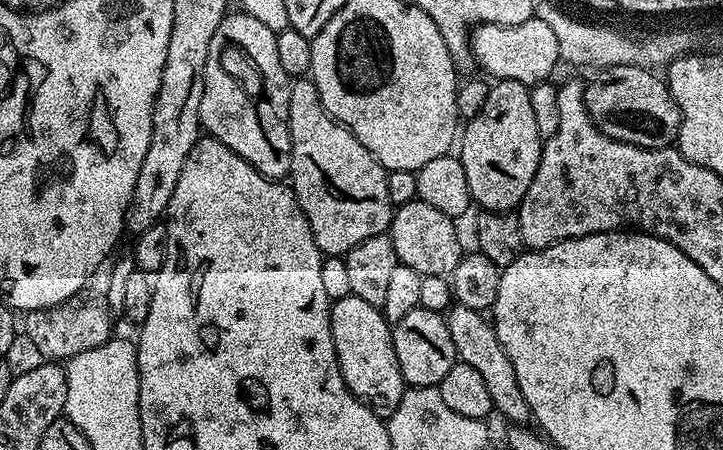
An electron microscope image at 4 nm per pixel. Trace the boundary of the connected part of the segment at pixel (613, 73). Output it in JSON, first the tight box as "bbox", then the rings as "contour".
{"bbox":[584,65,680,148],"contour":[[[616,65],[593,76],[596,77],[587,81],[584,90],[584,105],[593,126],[602,130],[604,136],[639,148],[671,148],[676,144],[676,135],[680,133],[680,111],[667,83],[655,71],[640,69],[636,65]]]}

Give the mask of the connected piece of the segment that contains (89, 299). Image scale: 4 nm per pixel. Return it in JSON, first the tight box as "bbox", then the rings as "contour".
{"bbox":[23,290,113,362],"contour":[[[81,290],[66,302],[55,304],[52,308],[39,308],[23,317],[23,335],[29,336],[38,345],[45,361],[67,362],[82,354],[82,350],[94,350],[94,346],[102,346],[113,339],[113,309],[103,295],[87,296],[86,293]]]}

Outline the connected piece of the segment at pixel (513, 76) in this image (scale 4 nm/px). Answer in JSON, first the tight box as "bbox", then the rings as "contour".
{"bbox":[470,18,558,86],"contour":[[[535,18],[514,26],[477,24],[470,33],[470,43],[475,63],[481,64],[489,72],[487,75],[496,80],[517,80],[531,86],[547,81],[556,68],[558,41],[554,30]]]}

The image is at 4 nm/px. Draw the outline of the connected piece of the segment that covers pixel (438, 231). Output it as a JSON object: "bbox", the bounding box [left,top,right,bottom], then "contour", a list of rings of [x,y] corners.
{"bbox":[390,200,462,277],"contour":[[[421,200],[399,205],[392,213],[390,229],[397,261],[410,266],[410,270],[418,270],[420,276],[451,277],[462,255],[456,224],[453,217],[442,214],[442,210],[434,210],[434,206],[426,206]]]}

